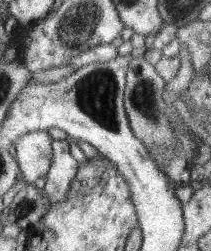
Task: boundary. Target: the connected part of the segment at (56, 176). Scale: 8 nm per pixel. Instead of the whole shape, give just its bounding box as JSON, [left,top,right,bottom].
[44,134,79,203]

